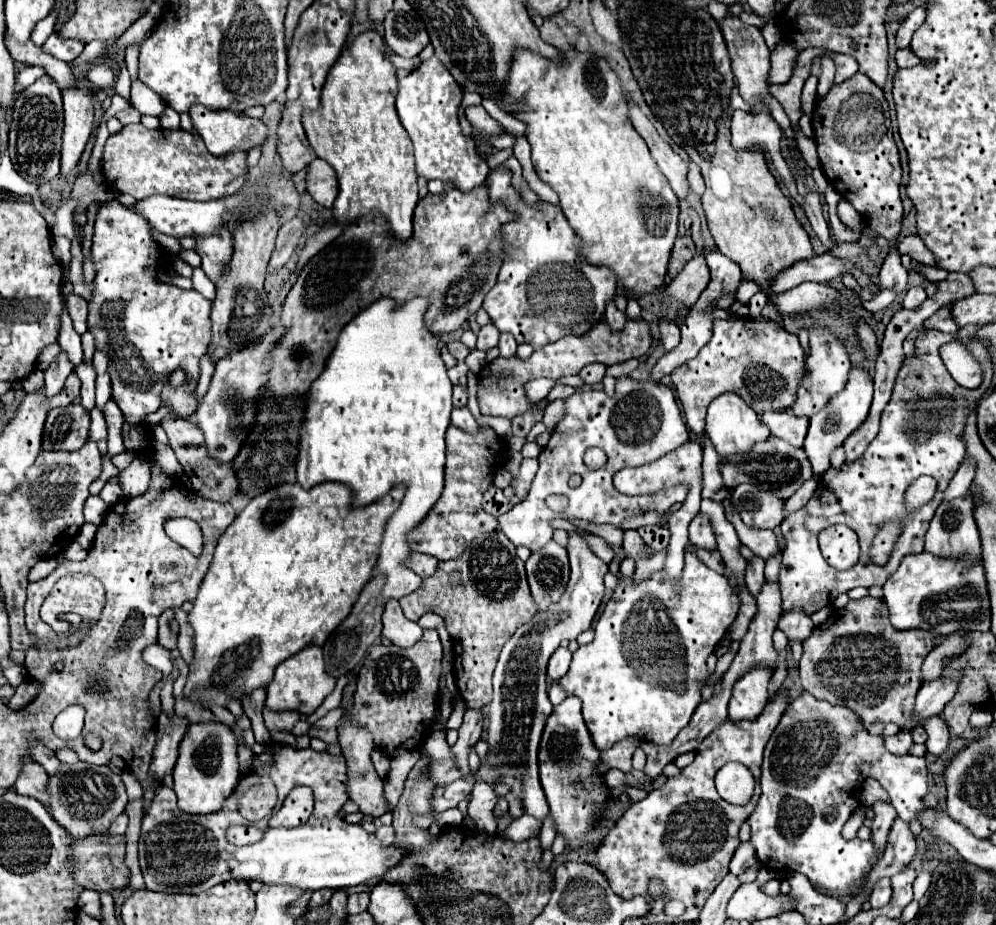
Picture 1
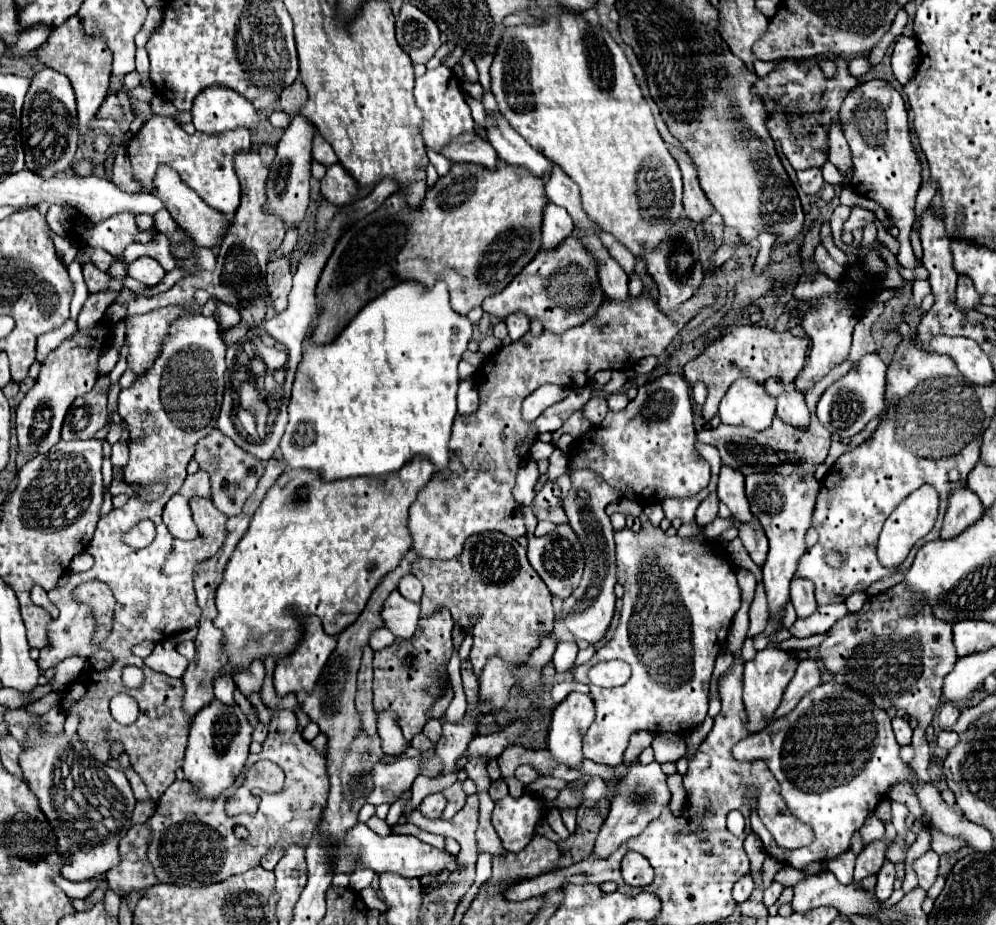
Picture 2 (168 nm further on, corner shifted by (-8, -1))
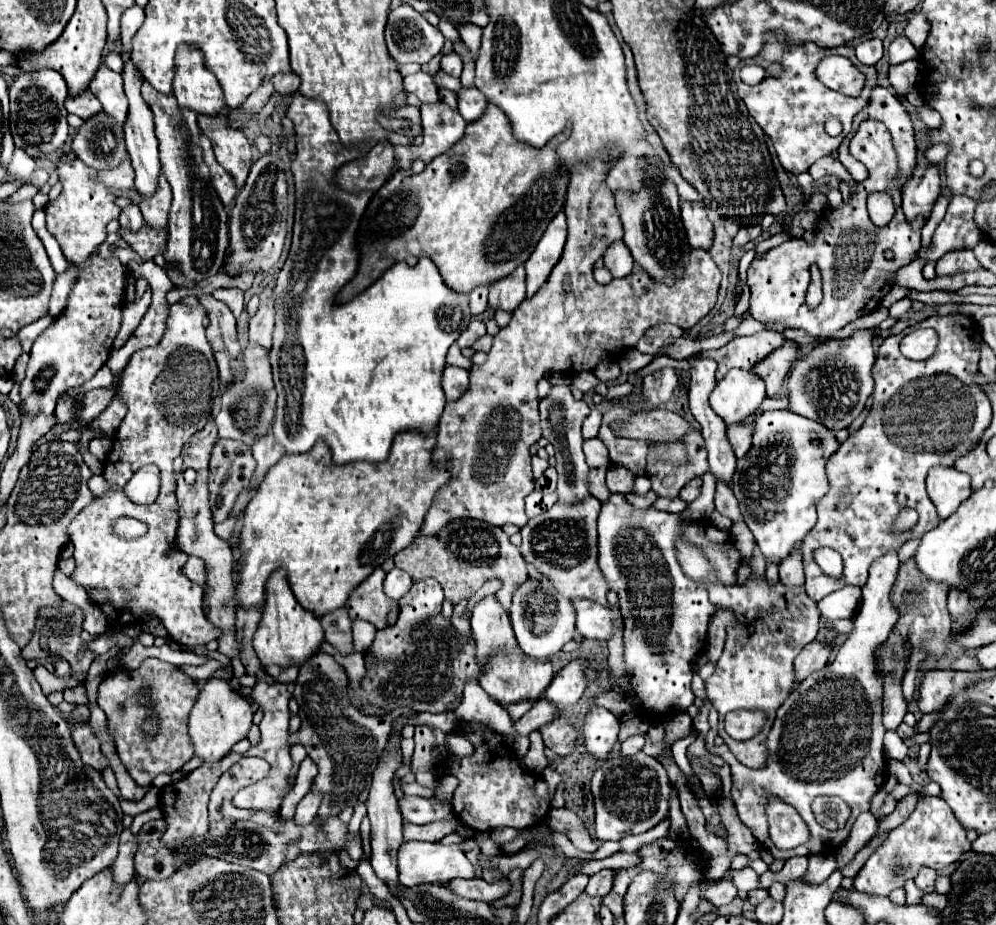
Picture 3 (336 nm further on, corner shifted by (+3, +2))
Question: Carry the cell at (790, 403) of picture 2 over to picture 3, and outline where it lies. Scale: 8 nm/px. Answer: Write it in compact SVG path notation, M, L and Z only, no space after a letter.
M787 341L787 345L781 347L781 351L773 351L769 359L763 359L761 363L757 363L757 367L753 367L753 373L757 373L767 385L767 397L777 397L781 393L783 381L791 369L795 355L797 345L793 341Z

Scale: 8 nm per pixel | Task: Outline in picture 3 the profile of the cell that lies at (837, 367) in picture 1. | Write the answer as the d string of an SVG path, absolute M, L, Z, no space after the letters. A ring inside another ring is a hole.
M865 121L853 135L849 151L855 159L869 161L869 179L857 185L849 205L843 203L841 209L827 207L819 215L821 223L817 223L813 243L789 239L779 247L769 249L763 257L753 259L747 273L753 319L761 323L781 323L791 329L803 329L807 335L829 339L849 321L877 309L881 299L893 287L895 271L907 265L921 249L921 227L917 227L917 223L905 223L901 193L897 187L889 187L889 183L885 183L885 175L893 175L893 171L897 171L889 131L885 131L885 127L877 121ZM875 191L887 191L895 205L895 215L885 227L873 225L867 213L867 197ZM863 245L871 245L871 251ZM885 249L893 251L893 259L885 259ZM813 263L817 263L823 281L823 301L817 309L809 309L805 305L805 293L811 281L809 265Z

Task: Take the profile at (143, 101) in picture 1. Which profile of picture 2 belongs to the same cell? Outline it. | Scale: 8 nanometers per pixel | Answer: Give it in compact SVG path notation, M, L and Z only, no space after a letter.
M144 48L136 50L136 70L142 76L142 84L150 84L150 78L148 78L148 54L146 54Z

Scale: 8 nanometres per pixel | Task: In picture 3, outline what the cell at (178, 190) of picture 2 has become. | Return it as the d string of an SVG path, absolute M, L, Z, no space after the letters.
M131 61L125 63L123 69L123 81L125 81L125 95L129 99L129 115L127 115L127 123L125 123L125 145L127 145L127 153L129 159L133 163L133 169L137 173L135 177L135 189L141 195L155 195L157 191L157 183L159 183L159 175L161 175L161 165L159 165L159 149L157 149L157 137L153 133L153 113L149 111L149 105L143 103L139 87L143 83L141 73L133 67Z

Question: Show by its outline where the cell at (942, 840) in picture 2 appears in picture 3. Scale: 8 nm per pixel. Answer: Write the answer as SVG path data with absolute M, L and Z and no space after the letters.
M921 797L917 809L911 817L895 827L887 841L867 859L867 863L855 875L855 885L859 891L869 895L889 895L893 889L903 887L907 879L913 879L919 865L933 869L943 869L949 863L957 861L965 851L971 849L971 843L965 835L965 829L955 819L953 811L941 797Z

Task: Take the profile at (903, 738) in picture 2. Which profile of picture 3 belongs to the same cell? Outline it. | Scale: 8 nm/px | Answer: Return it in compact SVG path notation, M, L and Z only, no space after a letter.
M885 683L885 695L883 695L883 725L889 731L895 731L903 715L907 713L907 703L903 701L901 683Z

